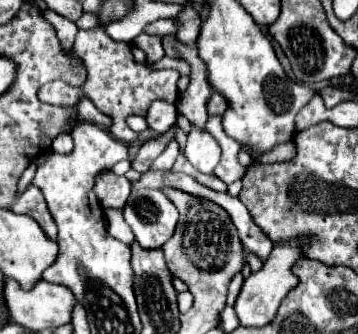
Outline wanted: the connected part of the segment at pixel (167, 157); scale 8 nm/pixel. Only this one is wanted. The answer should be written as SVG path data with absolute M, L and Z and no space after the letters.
M170 141L168 147L164 149L164 153L150 165L150 171L168 171L168 169L172 169L176 157L178 157L178 143Z

